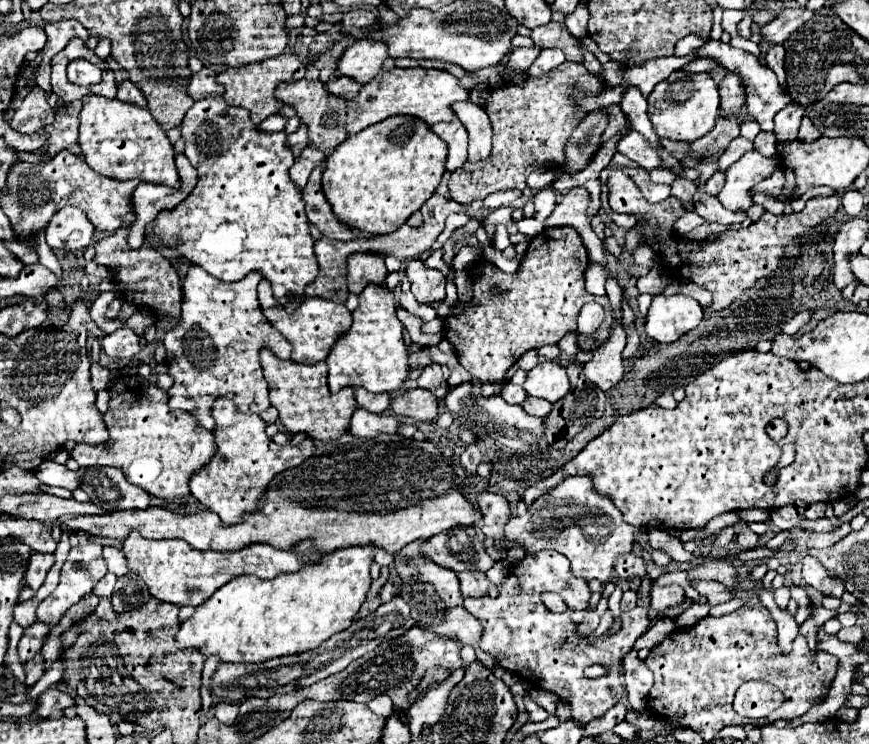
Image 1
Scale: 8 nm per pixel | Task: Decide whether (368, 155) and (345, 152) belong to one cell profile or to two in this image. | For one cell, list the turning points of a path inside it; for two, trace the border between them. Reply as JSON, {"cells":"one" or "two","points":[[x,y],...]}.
{"cells":"one","points":[[356,157]]}

